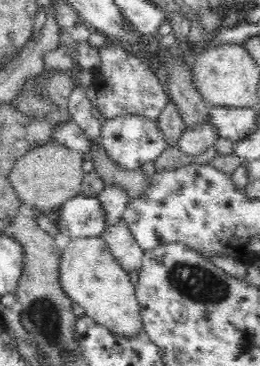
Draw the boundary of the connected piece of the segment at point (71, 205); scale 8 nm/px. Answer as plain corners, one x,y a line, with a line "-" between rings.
80,194
57,211
58,232
68,238
100,237
106,228
105,212
96,196

